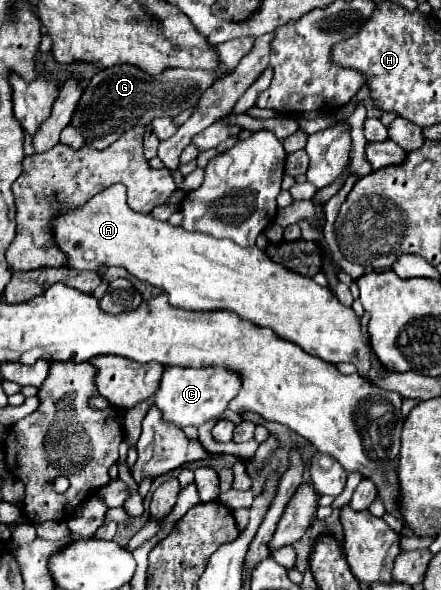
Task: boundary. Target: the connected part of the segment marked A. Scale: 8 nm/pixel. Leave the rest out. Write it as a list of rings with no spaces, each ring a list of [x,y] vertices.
[[[124,185],[104,189],[78,209],[60,211],[52,219],[52,233],[56,247],[64,253],[66,265],[72,269],[98,271],[102,265],[124,267],[136,279],[166,291],[170,295],[170,305],[174,307],[190,311],[232,311],[240,319],[258,327],[274,329],[278,337],[300,345],[308,355],[320,357],[328,363],[354,363],[360,375],[371,367],[369,334],[362,333],[360,319],[354,309],[342,305],[328,287],[320,287],[314,279],[290,273],[290,269],[270,261],[270,257],[258,247],[240,247],[228,239],[216,239],[206,233],[190,233],[182,227],[170,225],[168,221],[158,221],[152,215],[132,211],[126,203]]]

